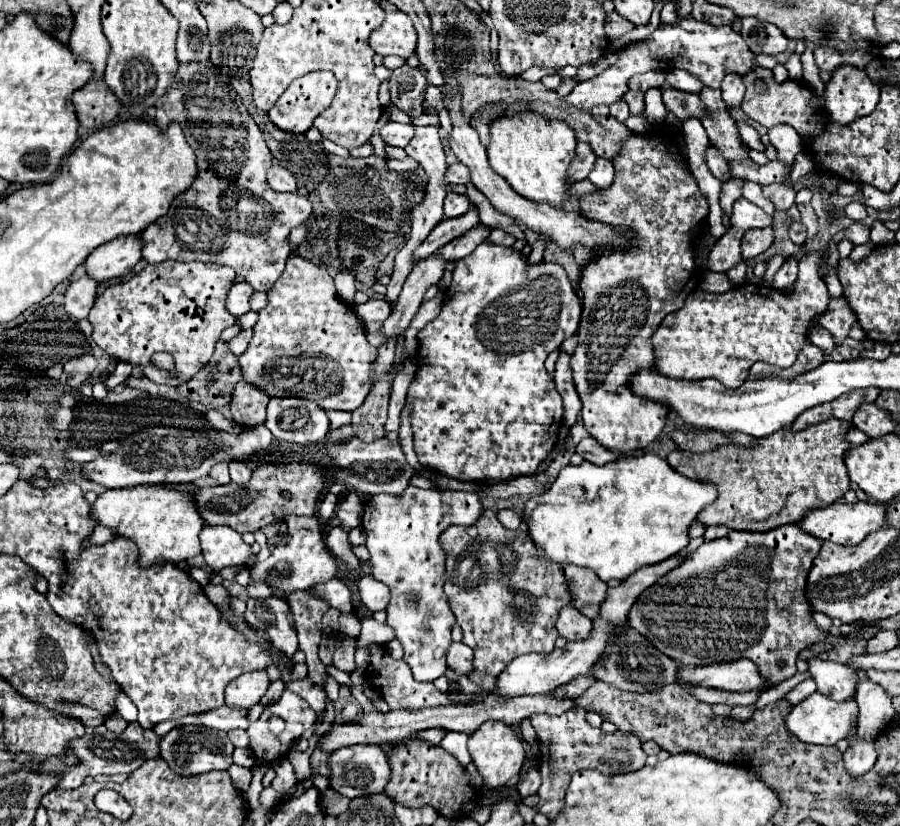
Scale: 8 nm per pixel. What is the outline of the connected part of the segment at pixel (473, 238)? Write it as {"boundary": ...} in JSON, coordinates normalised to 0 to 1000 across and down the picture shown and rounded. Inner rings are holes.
{"boundary":[[[531,270],[529,275],[524,275],[522,280],[518,280],[516,285],[511,285],[509,289],[500,292],[498,297],[493,297],[489,304],[496,311],[496,316],[504,316],[504,314],[513,314],[518,309],[522,309],[536,292],[540,292],[540,287],[544,285],[544,275]]]}

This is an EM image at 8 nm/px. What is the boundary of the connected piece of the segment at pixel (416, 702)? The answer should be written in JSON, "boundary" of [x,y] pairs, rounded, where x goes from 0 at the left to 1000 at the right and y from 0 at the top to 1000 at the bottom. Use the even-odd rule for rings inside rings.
{"boundary":[[[411,781],[411,808],[409,808],[409,822],[416,827],[413,832],[422,837],[422,841],[431,849],[433,858],[469,858],[469,856],[489,856],[489,854],[502,854],[498,849],[496,839],[487,837],[482,827],[464,827],[458,820],[456,808],[449,800],[440,800],[433,795],[431,788],[422,786],[422,781]],[[424,788],[424,791],[422,791]],[[422,793],[424,793],[424,808],[422,808]]]}

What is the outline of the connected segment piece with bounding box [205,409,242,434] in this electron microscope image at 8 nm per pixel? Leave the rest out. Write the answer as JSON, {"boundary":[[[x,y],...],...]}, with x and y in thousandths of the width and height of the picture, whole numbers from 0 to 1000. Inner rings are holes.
{"boundary":[[[240,495],[231,496],[228,500],[228,507],[236,519],[253,522],[260,525],[266,525],[267,522],[269,522],[269,516],[262,515],[262,512],[256,510],[256,507],[251,507],[251,505]]]}

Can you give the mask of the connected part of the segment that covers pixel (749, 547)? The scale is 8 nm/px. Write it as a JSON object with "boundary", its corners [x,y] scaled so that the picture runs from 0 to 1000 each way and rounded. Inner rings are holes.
{"boundary":[[[871,636],[851,645],[809,643],[802,653],[782,655],[771,669],[762,672],[753,689],[742,691],[736,701],[720,711],[700,737],[698,757],[709,762],[709,766],[727,778],[731,788],[760,805],[791,805],[833,798],[840,803],[847,820],[864,829],[884,815],[884,798],[891,786],[920,771],[920,764],[904,754],[904,737],[893,723],[896,699],[911,660],[913,657],[907,650],[891,645],[887,636]],[[864,798],[873,800],[871,810],[862,805]]]}

